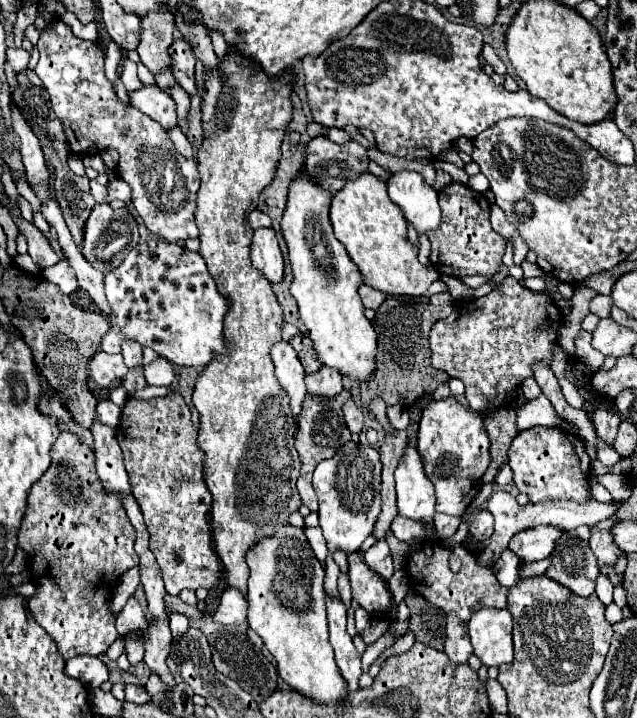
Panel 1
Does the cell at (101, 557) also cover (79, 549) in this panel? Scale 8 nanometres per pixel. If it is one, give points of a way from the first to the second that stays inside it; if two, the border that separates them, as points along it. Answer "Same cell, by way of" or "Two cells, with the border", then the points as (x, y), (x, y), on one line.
Same cell, by way of (90, 559)

